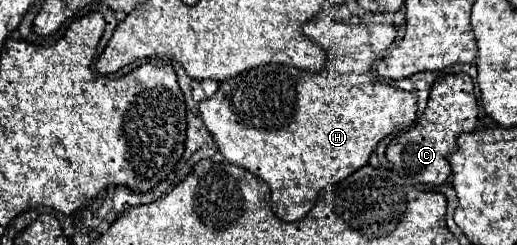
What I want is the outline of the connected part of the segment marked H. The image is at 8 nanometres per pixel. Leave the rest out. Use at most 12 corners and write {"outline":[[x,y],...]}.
{"outline":[[303,24],[321,74],[267,64],[199,102],[219,152],[299,220],[407,130],[373,80],[393,24]]}

